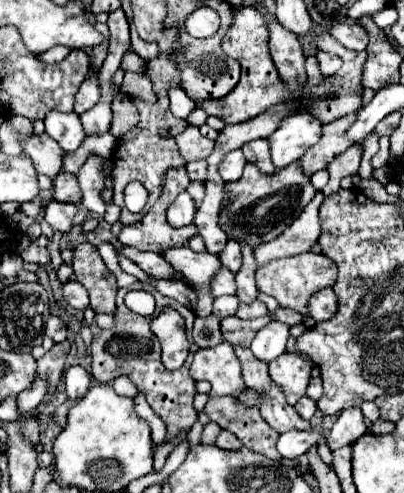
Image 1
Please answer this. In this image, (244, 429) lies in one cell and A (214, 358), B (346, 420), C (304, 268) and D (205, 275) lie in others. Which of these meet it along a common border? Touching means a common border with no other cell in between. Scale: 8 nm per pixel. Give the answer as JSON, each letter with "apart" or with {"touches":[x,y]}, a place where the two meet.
{"A":{"touches":[222,396]},"B":"apart","C":"apart","D":"apart"}

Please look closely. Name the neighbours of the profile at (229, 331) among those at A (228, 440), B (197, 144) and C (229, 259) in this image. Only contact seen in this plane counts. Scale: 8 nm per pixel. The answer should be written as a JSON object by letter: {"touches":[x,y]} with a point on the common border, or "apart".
{"A":"apart","B":"apart","C":"apart"}

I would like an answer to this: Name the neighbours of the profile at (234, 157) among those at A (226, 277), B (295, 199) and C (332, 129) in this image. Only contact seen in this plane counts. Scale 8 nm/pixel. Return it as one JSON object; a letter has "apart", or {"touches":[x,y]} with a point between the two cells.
{"A":"apart","B":{"touches":[239,177]},"C":"apart"}

